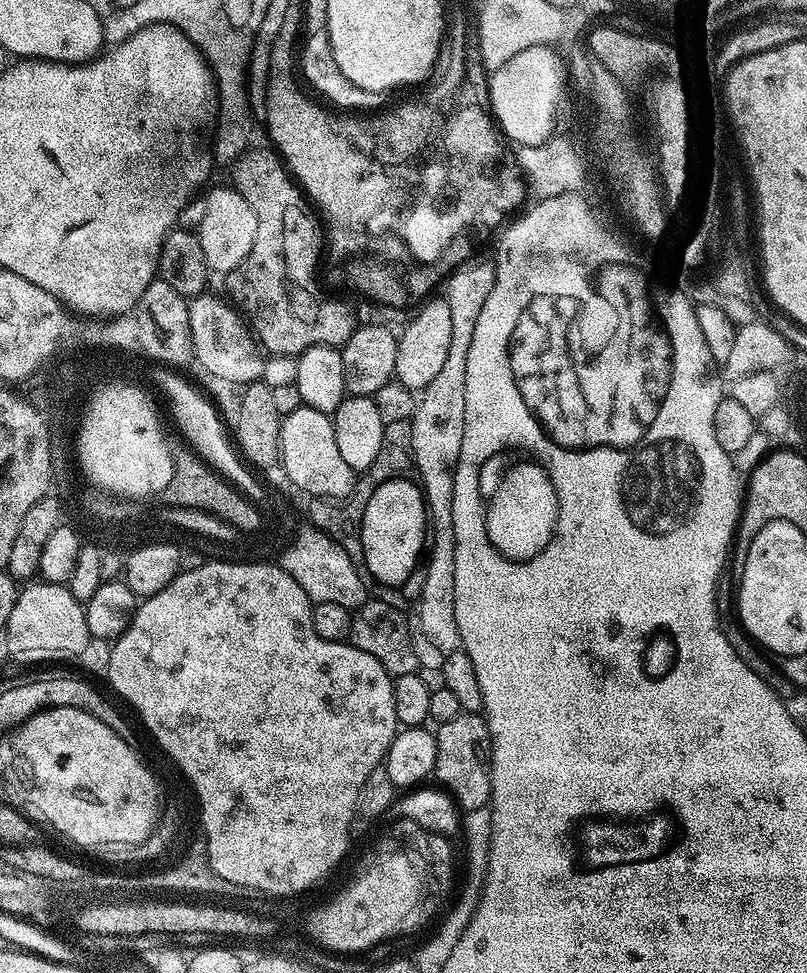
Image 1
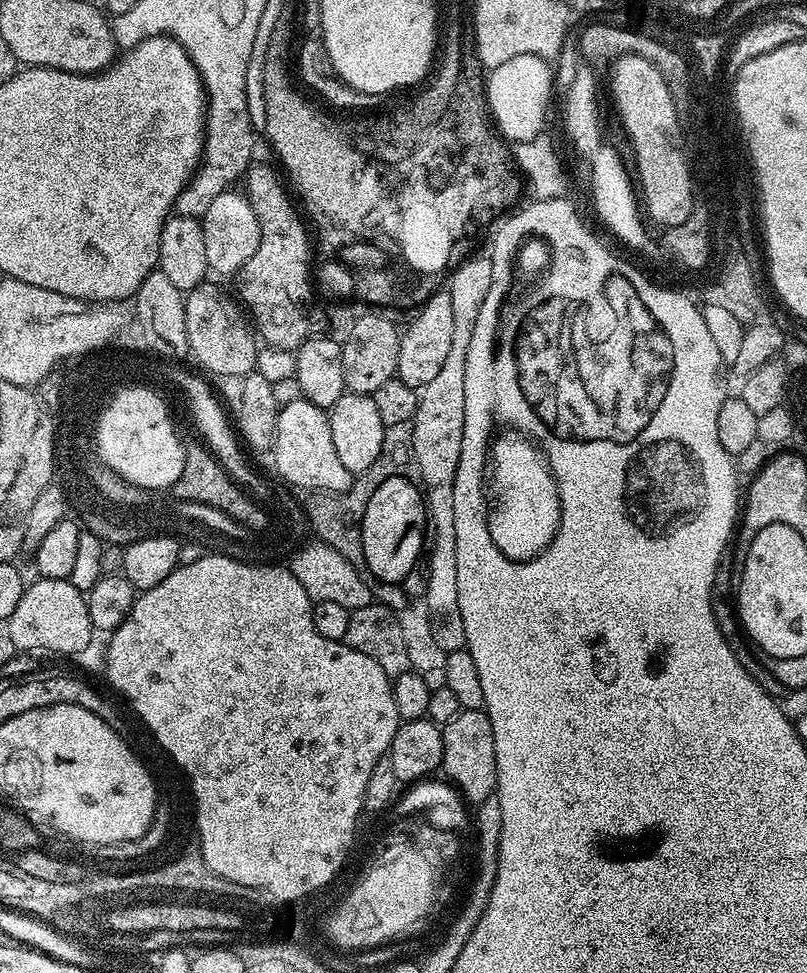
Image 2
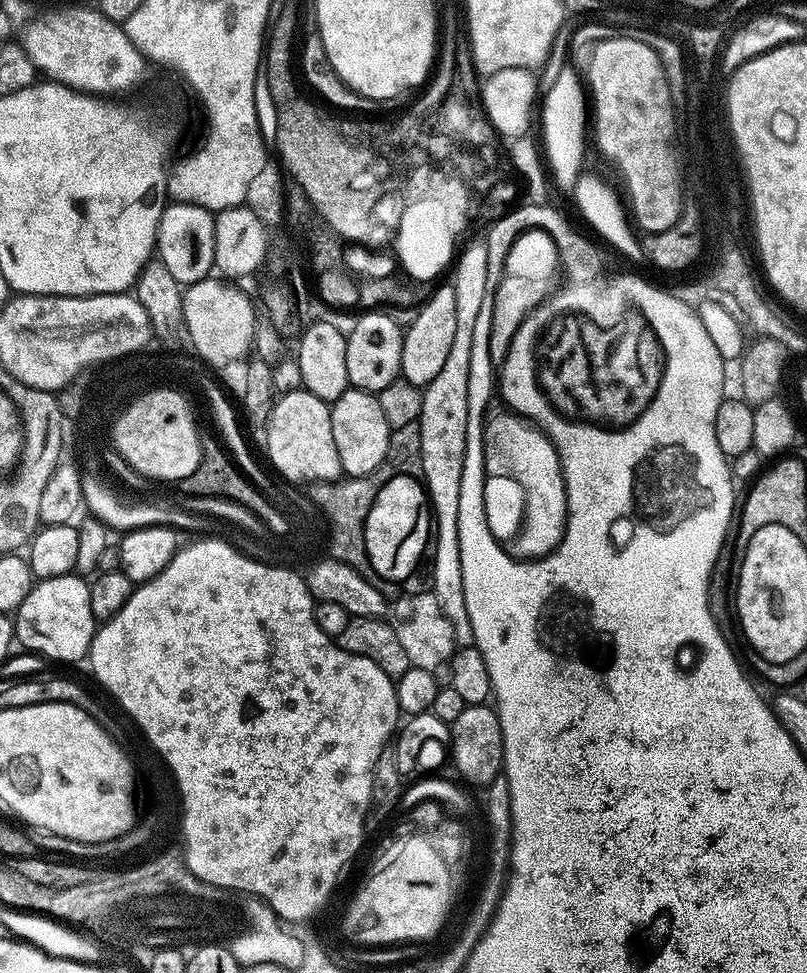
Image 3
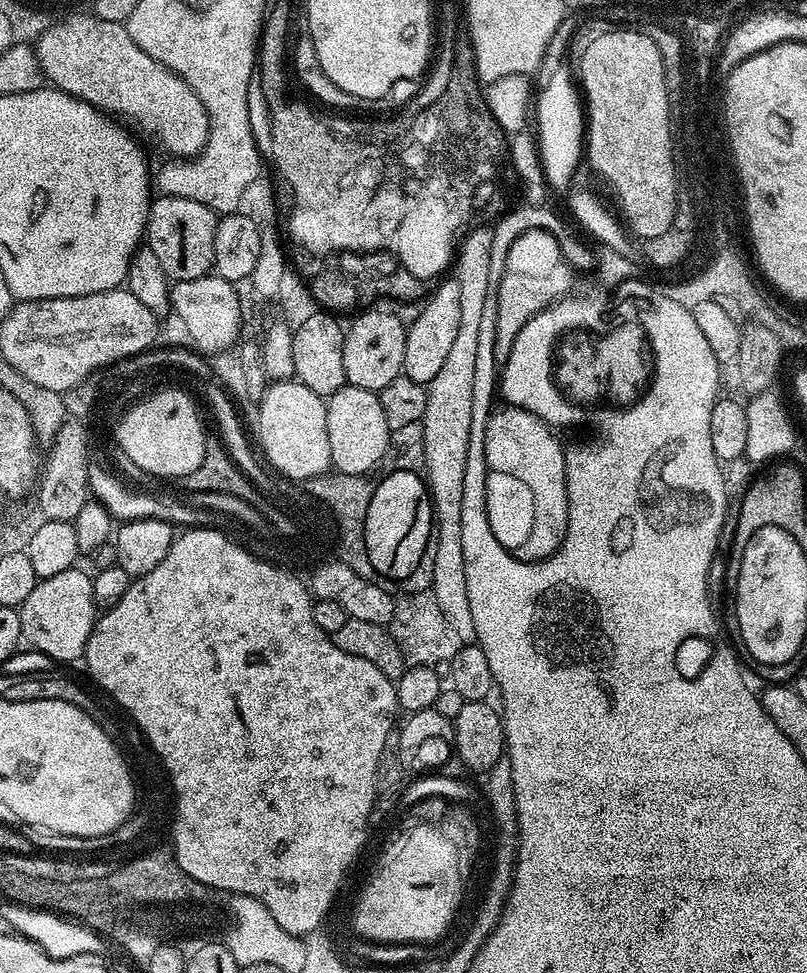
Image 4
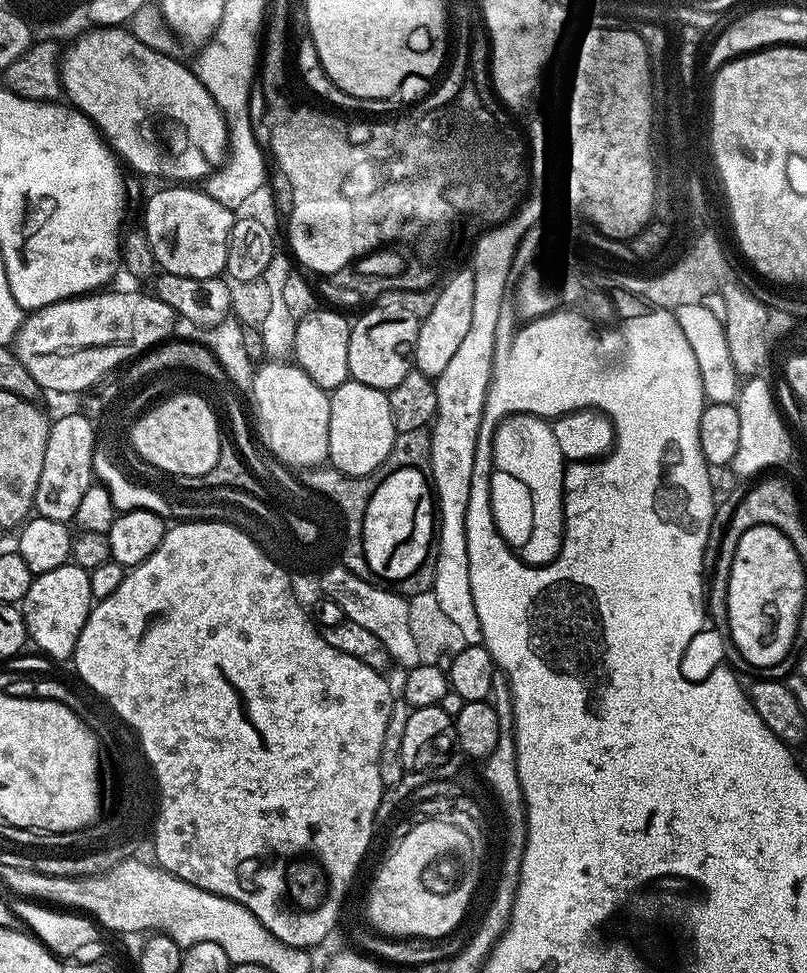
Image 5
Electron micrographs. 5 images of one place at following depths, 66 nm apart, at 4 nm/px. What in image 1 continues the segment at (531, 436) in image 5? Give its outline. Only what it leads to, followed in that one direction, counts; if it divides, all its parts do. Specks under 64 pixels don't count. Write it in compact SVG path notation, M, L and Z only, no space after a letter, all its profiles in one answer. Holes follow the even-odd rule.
M524 462L510 469L485 509L487 536L500 556L523 562L531 560L547 546L555 532L557 494L552 480L538 464Z

